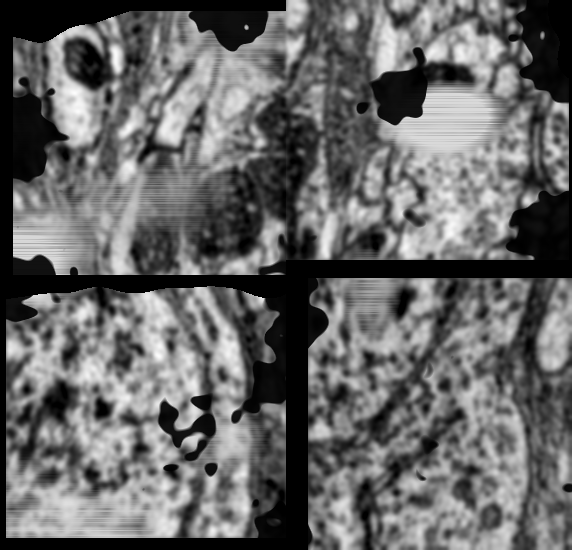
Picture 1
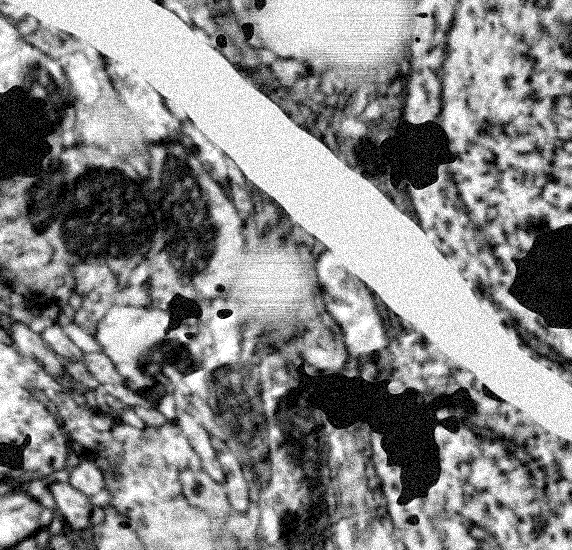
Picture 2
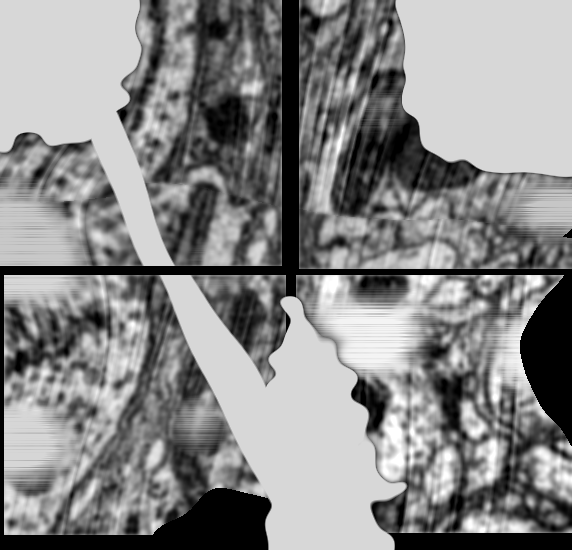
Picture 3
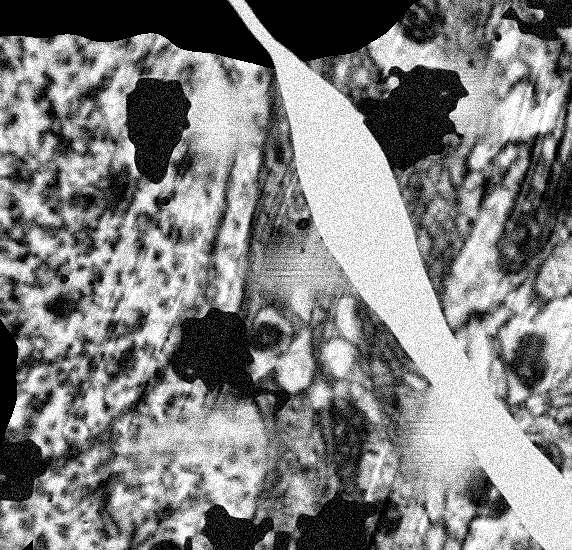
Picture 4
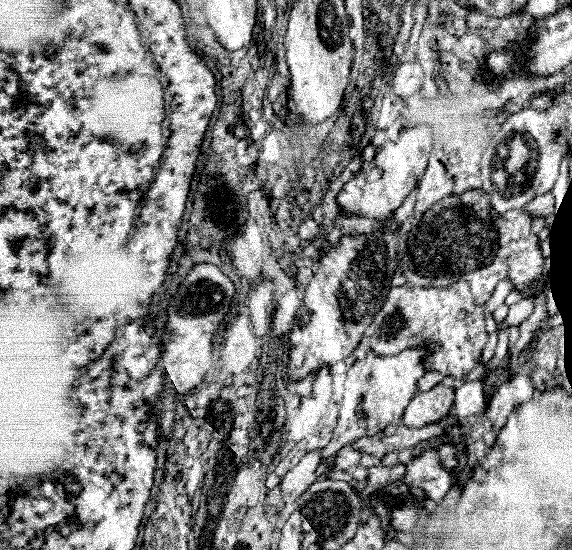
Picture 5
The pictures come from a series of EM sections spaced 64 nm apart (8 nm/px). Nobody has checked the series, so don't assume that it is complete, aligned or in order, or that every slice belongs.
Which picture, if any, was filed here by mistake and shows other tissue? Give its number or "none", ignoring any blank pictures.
none

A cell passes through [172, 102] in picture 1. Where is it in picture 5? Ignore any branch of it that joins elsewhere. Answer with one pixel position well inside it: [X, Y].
[377, 194]

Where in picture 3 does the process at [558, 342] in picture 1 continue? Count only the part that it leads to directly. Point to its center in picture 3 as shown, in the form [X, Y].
[236, 205]

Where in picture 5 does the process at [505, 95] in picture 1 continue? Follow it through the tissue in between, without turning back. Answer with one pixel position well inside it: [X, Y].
[431, 407]

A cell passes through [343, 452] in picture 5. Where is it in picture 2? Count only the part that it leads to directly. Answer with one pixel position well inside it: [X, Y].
[151, 418]

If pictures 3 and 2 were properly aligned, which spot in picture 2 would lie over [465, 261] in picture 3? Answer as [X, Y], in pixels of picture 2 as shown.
[95, 328]

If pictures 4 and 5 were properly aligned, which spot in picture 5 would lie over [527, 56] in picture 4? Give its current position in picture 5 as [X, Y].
[432, 94]

